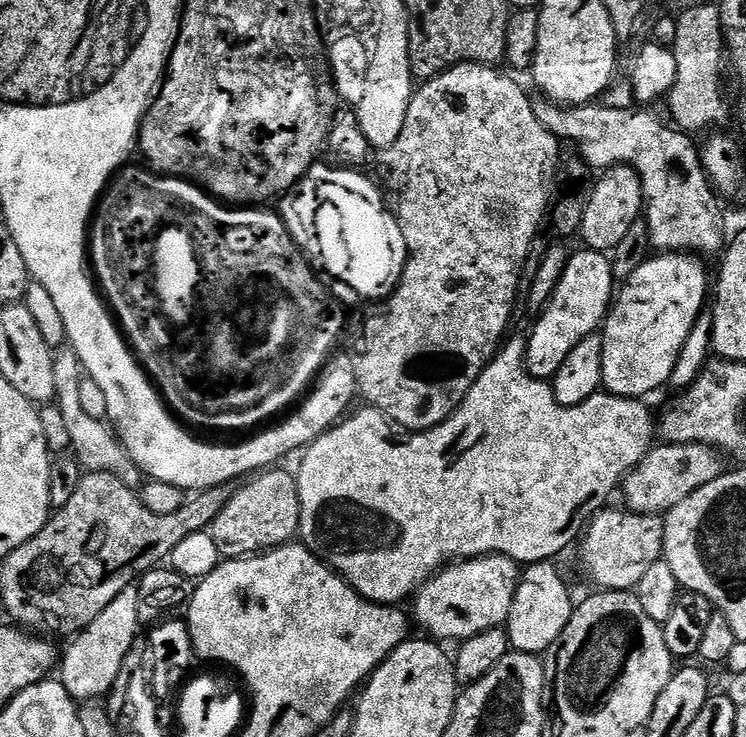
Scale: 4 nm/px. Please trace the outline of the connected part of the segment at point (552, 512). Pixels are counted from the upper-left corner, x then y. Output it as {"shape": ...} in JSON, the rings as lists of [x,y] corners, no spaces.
{"shape":[[[510,340],[493,356],[492,363],[476,379],[475,386],[470,389],[456,413],[449,420],[443,420],[438,427],[430,428],[427,432],[401,430],[379,408],[364,406],[357,416],[349,415],[323,432],[303,453],[304,461],[301,462],[300,472],[296,476],[296,484],[300,487],[299,535],[303,543],[331,564],[367,600],[372,600],[375,604],[399,605],[404,602],[400,600],[406,599],[408,595],[409,599],[437,572],[465,558],[499,554],[510,557],[521,566],[555,561],[559,552],[566,551],[572,543],[573,547],[581,539],[592,517],[609,503],[608,495],[615,488],[617,491],[623,485],[624,477],[633,472],[652,451],[652,439],[657,439],[658,424],[654,416],[652,420],[652,412],[644,405],[647,403],[643,399],[597,394],[578,406],[562,406],[553,385],[549,381],[536,379],[526,367],[525,341]]]}

